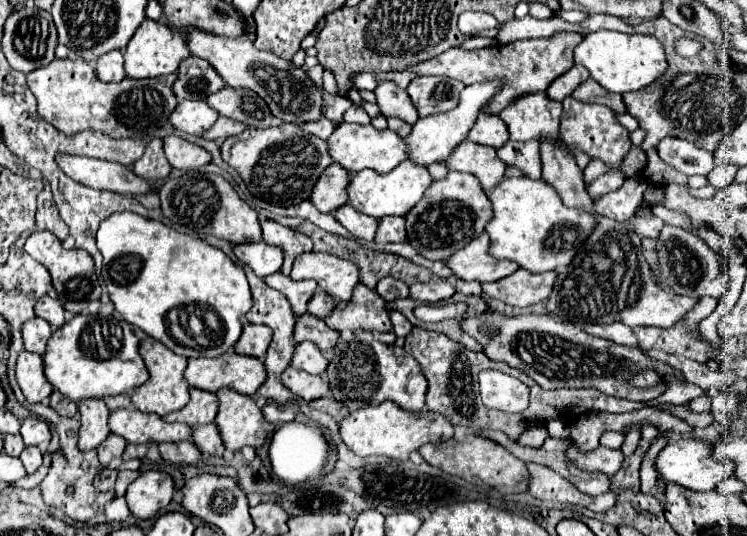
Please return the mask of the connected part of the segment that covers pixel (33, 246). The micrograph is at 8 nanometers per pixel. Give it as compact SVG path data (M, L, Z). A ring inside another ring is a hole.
M37 230L33 232L27 242L25 242L25 252L35 258L37 262L41 262L51 278L53 278L53 286L59 294L59 300L63 302L65 310L67 312L73 312L73 314L83 314L87 312L87 306L91 300L97 300L101 296L101 288L99 288L99 280L97 280L97 274L95 274L95 266L93 266L93 258L89 252L83 252L79 248L73 248L73 250L67 250L63 248L61 240L49 232L49 230Z

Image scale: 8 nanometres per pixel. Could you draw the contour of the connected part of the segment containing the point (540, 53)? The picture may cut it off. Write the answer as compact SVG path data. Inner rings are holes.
M561 32L551 38L539 38L539 40L519 40L519 42L509 42L509 44L497 44L481 50L463 50L463 48L451 48L431 60L411 64L407 72L415 74L439 74L447 78L461 80L463 84L475 84L481 80L491 80L491 78L503 78L505 86L503 90L487 104L487 112L501 112L515 96L523 96L529 92L539 92L547 90L547 86L567 72L574 64L573 51L575 46L581 42L581 34L573 32Z

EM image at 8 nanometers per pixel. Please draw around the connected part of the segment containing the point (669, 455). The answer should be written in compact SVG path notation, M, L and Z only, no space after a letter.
M681 438L673 444L667 444L655 460L657 472L665 482L681 484L695 492L713 490L725 476L731 476L731 462L729 460L711 460L711 442L699 438Z

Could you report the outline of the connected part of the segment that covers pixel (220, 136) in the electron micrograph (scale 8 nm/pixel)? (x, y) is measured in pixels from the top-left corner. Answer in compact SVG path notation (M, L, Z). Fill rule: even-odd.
M219 116L219 120L203 134L203 138L223 142L227 140L227 136L237 136L243 130L245 130L245 124L239 124L237 120L227 120L227 116Z

